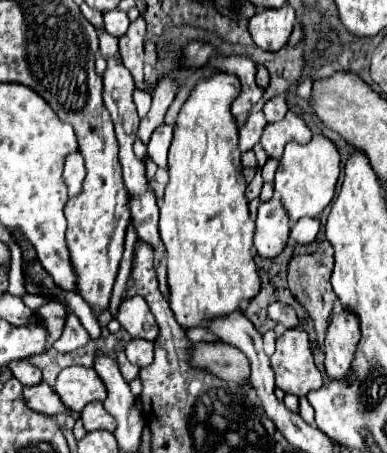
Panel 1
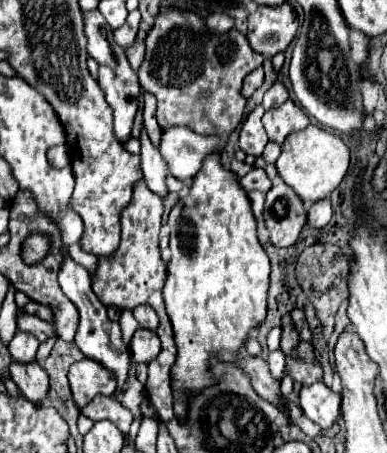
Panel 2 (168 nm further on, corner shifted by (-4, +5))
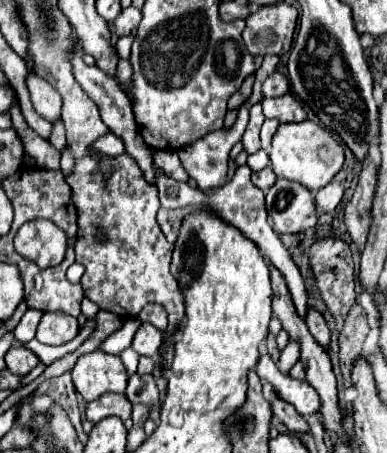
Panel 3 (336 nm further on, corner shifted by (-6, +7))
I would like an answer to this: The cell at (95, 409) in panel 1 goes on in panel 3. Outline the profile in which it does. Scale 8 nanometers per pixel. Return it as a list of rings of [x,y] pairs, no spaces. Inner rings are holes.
[[[104,393],[100,399],[90,401],[88,407],[86,407],[88,421],[98,423],[98,421],[102,421],[102,419],[106,419],[110,415],[116,415],[116,417],[120,417],[124,421],[124,425],[128,429],[132,427],[130,413],[132,413],[132,405],[122,393]]]

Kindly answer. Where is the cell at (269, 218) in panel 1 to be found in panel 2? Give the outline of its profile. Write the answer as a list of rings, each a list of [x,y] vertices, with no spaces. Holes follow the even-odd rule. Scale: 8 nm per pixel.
[[[274,183],[266,193],[264,221],[274,247],[290,247],[296,243],[306,225],[306,209],[286,183]]]

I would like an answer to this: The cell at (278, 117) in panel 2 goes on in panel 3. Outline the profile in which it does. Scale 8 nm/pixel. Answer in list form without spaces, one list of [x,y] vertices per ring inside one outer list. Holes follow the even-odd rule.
[[[286,93],[282,97],[264,99],[262,105],[264,105],[264,115],[274,117],[280,123],[298,123],[306,119],[306,111],[302,109],[298,97],[292,93]]]

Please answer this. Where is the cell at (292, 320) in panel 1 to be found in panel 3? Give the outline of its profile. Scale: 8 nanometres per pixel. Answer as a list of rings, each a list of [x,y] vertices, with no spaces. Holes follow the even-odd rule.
[[[308,309],[306,325],[308,325],[310,333],[314,335],[314,339],[316,339],[324,349],[328,349],[328,345],[330,345],[330,329],[328,329],[324,317],[322,317],[316,309]]]

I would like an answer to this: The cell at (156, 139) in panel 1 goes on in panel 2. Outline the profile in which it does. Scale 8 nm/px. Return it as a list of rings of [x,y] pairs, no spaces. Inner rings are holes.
[[[168,127],[166,131],[162,131],[158,145],[168,171],[182,183],[188,183],[198,173],[200,163],[206,155],[222,151],[222,147],[222,139],[198,135],[188,127]]]

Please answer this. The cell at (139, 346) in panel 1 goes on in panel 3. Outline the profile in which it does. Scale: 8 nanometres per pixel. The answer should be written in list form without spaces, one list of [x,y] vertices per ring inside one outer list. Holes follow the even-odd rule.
[[[142,323],[140,329],[136,331],[134,335],[134,341],[132,341],[132,349],[138,353],[138,355],[148,355],[148,357],[154,357],[162,345],[162,337],[164,333],[150,325],[150,323]]]

